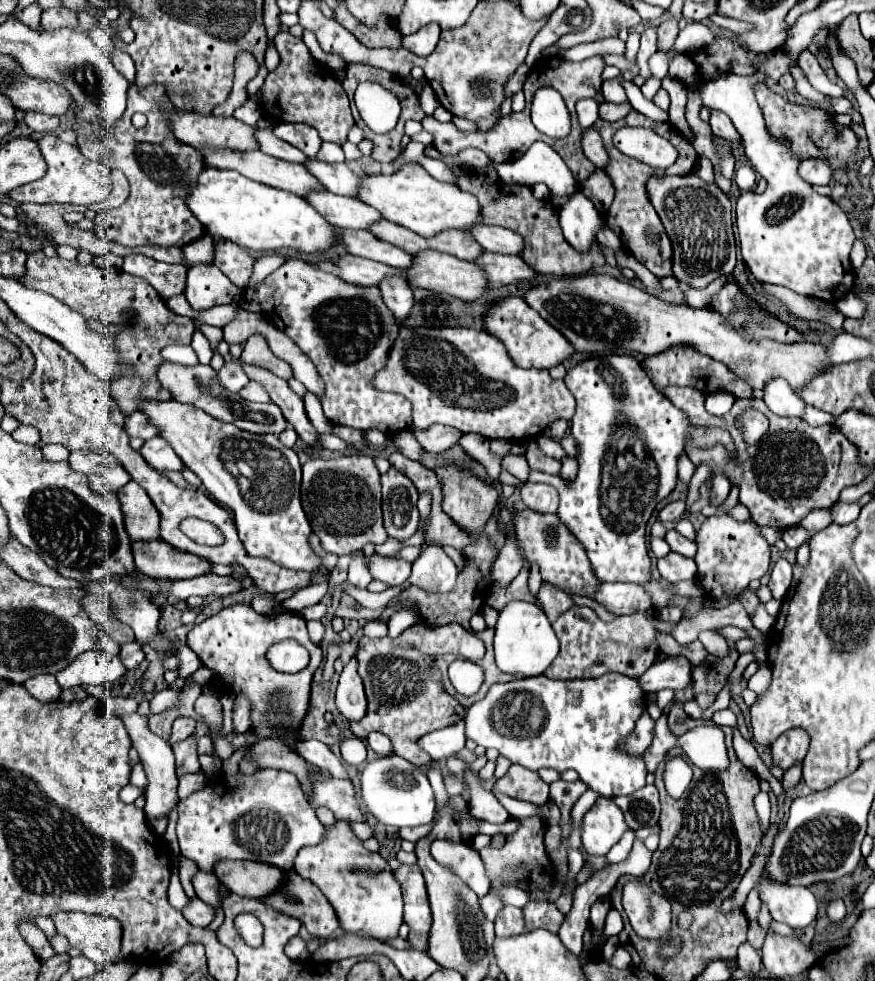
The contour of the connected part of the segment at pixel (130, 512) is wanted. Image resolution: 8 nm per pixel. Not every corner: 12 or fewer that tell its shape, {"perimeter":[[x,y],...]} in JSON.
{"perimeter":[[129,481],[117,497],[131,541],[159,539],[159,513]]}

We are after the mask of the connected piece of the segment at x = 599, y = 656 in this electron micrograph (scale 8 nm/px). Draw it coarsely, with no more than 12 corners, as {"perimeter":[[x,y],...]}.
{"perimeter":[[573,605],[553,631],[551,679],[643,675],[661,653],[655,613],[605,623]]}

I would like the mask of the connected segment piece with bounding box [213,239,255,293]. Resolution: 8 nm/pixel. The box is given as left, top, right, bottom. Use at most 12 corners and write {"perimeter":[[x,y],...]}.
{"perimeter":[[233,241],[215,243],[213,265],[245,293],[255,259]]}

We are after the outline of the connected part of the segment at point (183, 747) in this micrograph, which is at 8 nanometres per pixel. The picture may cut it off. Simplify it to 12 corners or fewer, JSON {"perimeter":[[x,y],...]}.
{"perimeter":[[195,737],[173,745],[177,777],[201,771]]}

